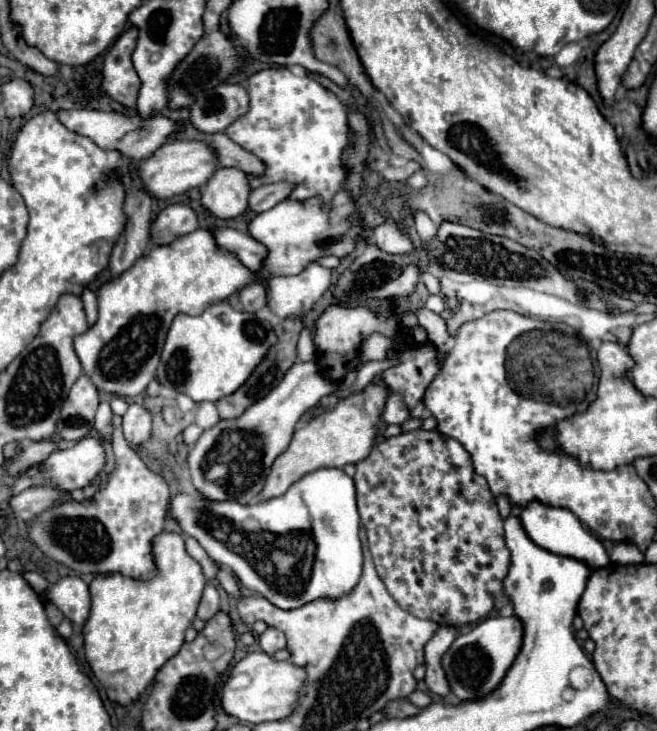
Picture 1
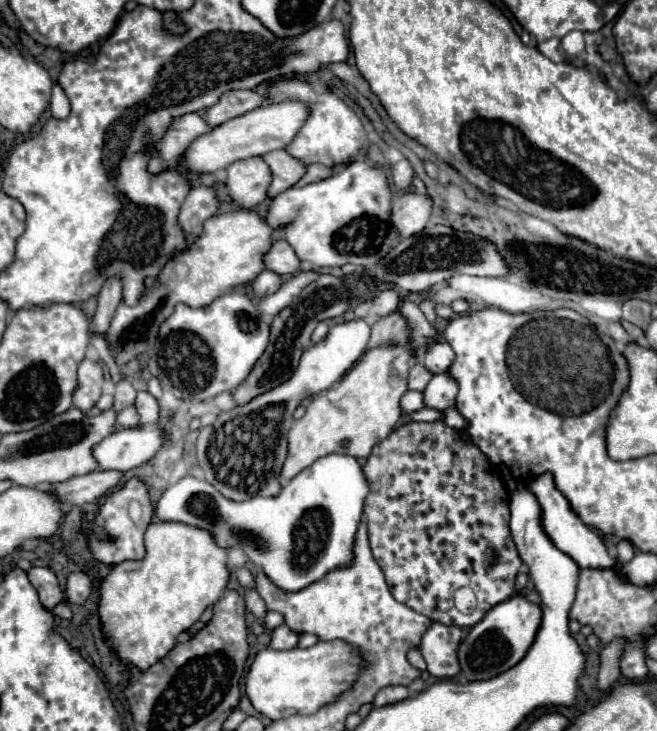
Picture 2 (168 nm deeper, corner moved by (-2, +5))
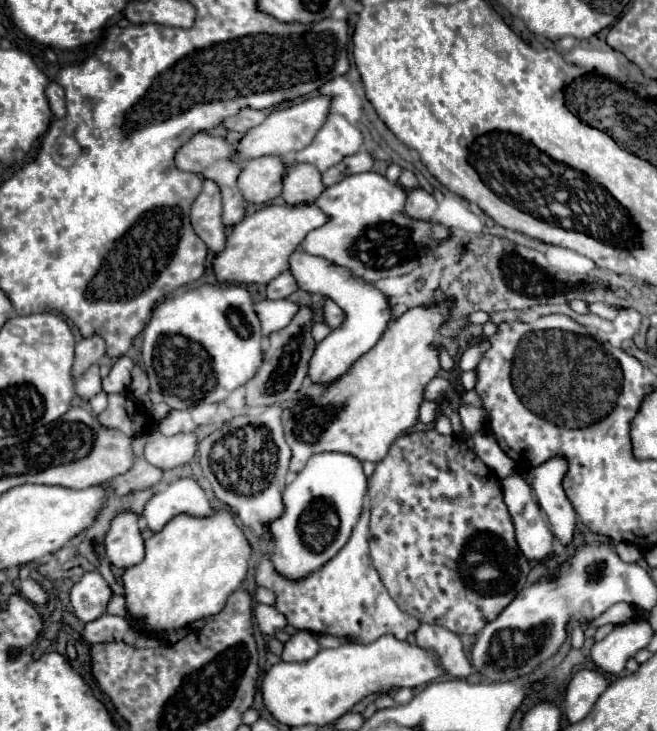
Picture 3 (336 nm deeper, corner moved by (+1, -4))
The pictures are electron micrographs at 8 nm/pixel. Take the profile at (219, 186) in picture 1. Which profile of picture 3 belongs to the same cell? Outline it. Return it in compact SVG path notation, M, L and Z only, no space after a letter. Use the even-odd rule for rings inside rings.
M263 156L249 160L237 178L247 204L265 204L279 196L283 176L283 158Z

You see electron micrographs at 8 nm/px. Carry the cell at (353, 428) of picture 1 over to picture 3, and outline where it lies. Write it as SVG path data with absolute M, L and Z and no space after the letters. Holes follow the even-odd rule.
M447 304L411 308L383 332L379 342L339 382L319 386L305 380L301 390L305 398L295 402L293 418L285 422L287 444L293 452L289 464L293 474L301 472L317 452L345 452L361 462L385 458L391 442L417 422L423 390L439 372L439 352L431 344L447 314Z

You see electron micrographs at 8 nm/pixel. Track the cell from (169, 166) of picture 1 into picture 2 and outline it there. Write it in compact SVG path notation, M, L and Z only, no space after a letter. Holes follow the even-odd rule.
M282 101L282 103L270 103L266 107L258 107L198 137L186 151L182 163L192 173L216 173L220 169L226 169L230 163L238 159L248 159L254 155L266 155L274 149L284 149L296 137L298 129L302 129L308 115L310 115L310 107L302 101Z

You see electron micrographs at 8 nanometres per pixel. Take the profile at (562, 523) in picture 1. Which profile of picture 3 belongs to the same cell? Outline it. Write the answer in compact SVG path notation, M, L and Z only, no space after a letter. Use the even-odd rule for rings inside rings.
M551 458L527 472L529 484L537 496L541 510L547 514L555 538L569 546L575 530L575 510L567 500L561 480L567 472L565 458Z

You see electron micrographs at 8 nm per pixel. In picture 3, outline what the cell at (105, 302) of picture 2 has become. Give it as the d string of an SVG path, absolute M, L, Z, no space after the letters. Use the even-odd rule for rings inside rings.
M93 334L89 338L83 338L75 346L75 364L73 364L73 376L77 378L87 370L91 364L99 362L105 356L105 342L99 334Z

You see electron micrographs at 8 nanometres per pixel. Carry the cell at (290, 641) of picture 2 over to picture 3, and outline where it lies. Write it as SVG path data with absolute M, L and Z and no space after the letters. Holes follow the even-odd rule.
M295 632L283 646L283 662L303 662L307 658L313 658L319 652L317 640L311 636L311 632Z

